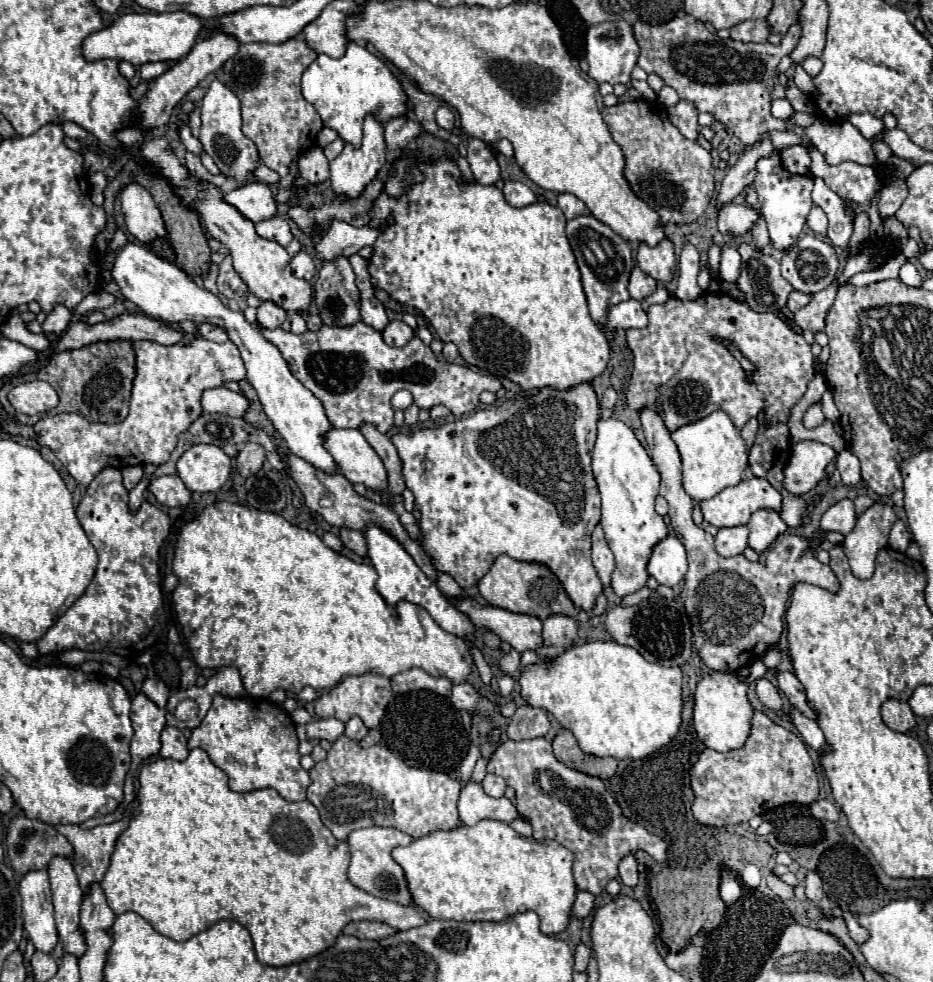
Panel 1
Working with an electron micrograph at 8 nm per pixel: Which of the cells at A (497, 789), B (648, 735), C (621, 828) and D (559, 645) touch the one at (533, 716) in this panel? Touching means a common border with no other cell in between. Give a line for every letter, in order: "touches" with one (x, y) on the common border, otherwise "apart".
A: apart
B: touches (536, 707)
C: touches (526, 739)
D: apart

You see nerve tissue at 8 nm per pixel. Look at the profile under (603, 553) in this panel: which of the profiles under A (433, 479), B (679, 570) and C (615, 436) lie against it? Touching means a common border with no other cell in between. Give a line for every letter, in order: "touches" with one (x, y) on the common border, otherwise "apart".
A: touches (597, 573)
B: apart
C: touches (611, 551)

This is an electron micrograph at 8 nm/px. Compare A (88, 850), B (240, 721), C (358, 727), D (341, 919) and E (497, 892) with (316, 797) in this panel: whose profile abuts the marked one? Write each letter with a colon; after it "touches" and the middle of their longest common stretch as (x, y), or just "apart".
A: apart
B: touches (309, 784)
C: touches (351, 738)
D: touches (323, 823)
E: touches (435, 830)

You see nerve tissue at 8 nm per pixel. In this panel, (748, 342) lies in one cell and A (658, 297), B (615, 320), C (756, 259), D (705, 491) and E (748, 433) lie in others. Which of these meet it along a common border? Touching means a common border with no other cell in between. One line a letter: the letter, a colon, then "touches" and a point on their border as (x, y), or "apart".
A: touches (658, 303)
B: touches (642, 327)
C: touches (756, 311)
D: touches (708, 415)
E: touches (747, 421)

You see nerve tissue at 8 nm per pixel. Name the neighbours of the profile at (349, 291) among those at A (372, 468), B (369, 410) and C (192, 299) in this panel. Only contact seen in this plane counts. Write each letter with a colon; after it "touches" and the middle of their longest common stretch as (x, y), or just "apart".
A: apart
B: touches (342, 325)
C: apart

